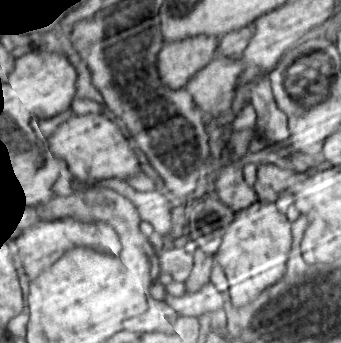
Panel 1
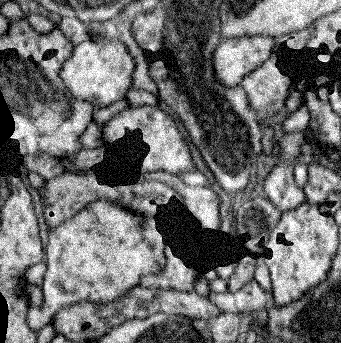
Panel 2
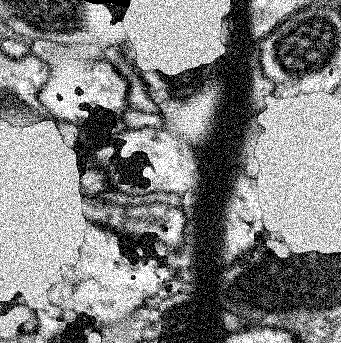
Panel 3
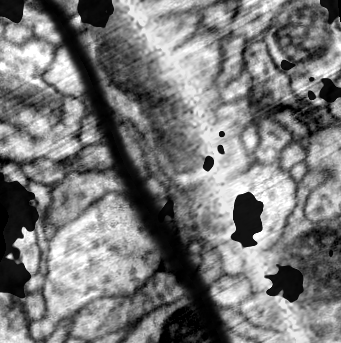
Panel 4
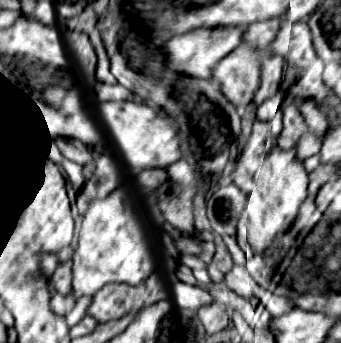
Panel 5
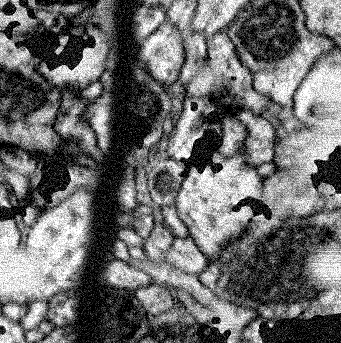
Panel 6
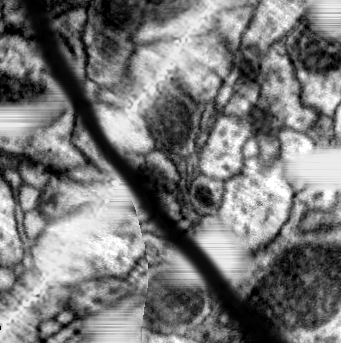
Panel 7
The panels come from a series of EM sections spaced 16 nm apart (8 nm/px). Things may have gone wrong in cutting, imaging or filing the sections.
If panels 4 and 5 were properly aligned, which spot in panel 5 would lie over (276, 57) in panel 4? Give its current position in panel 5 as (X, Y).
(316, 43)

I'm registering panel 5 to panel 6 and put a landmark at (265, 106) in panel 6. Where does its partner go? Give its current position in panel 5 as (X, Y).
(327, 97)

